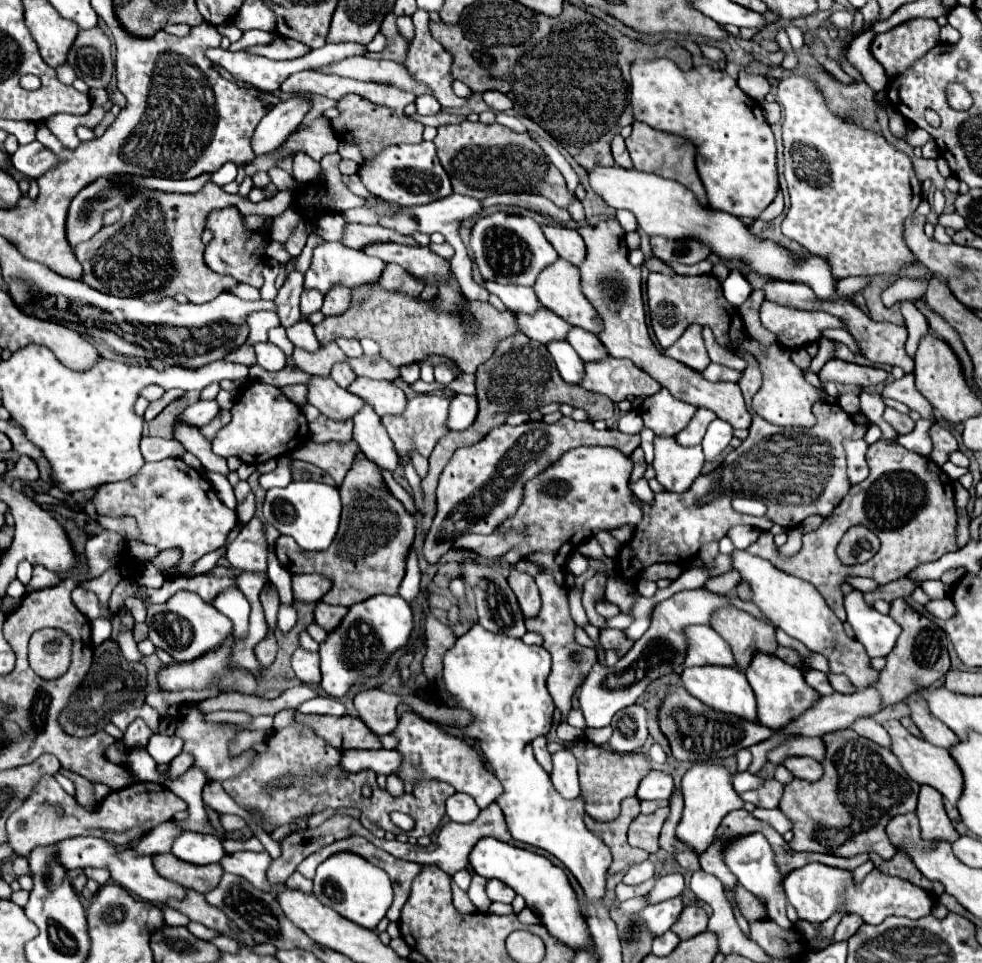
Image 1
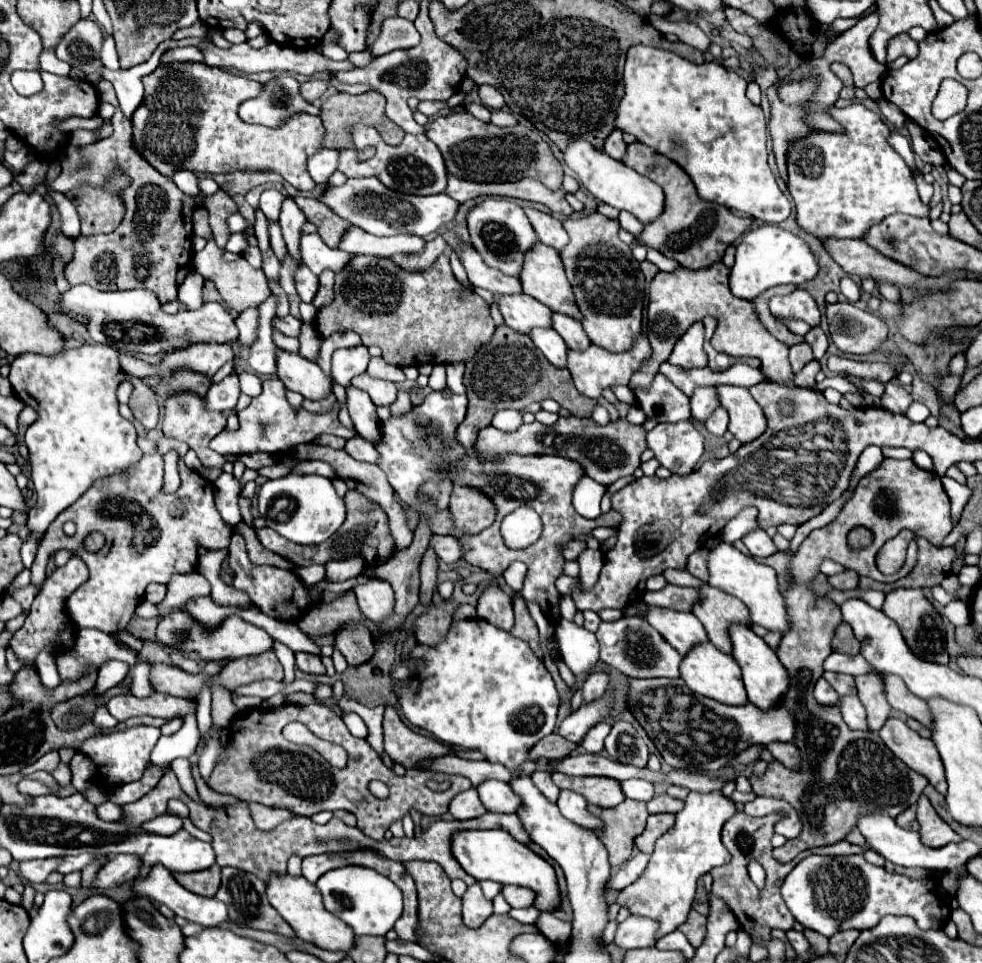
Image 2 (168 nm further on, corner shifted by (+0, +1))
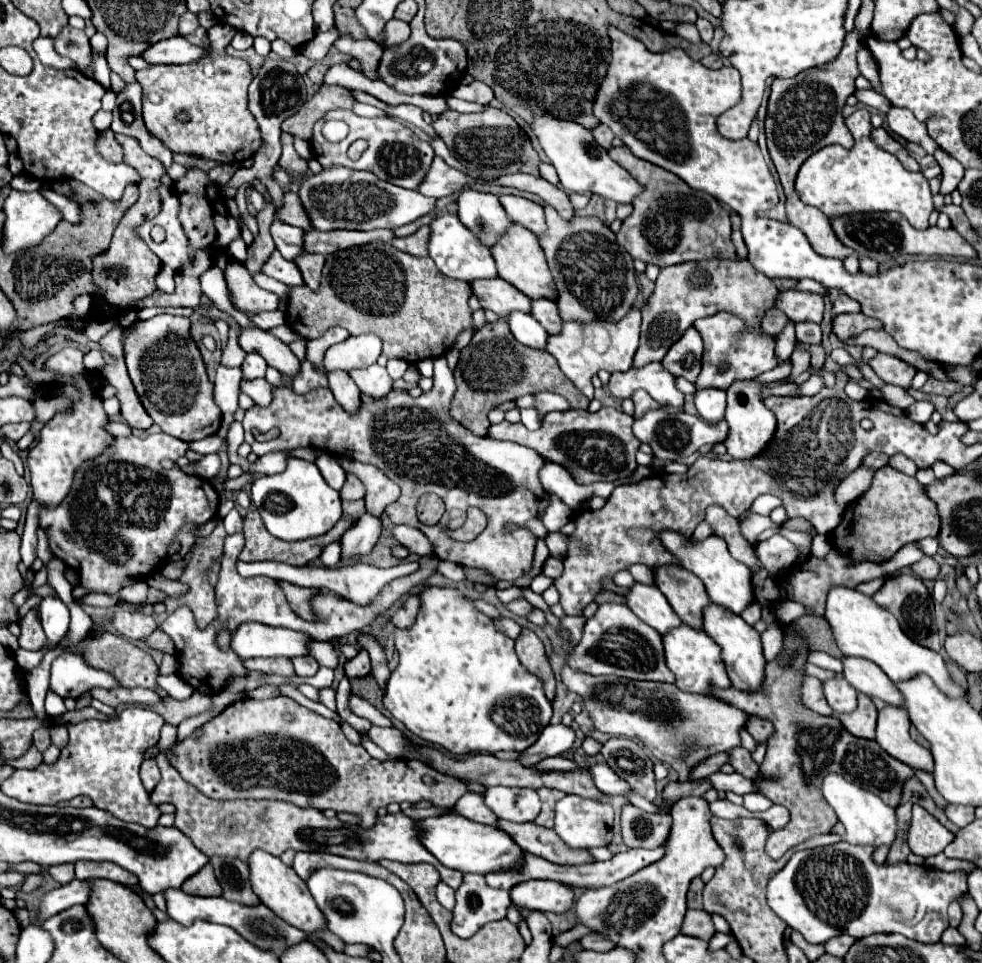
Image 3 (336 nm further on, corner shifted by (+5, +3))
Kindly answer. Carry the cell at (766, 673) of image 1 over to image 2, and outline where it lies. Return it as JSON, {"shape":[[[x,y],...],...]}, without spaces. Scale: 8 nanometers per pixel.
{"shape":[[[733,625],[729,629],[731,641],[733,641],[733,657],[743,669],[743,683],[747,689],[747,697],[753,705],[759,705],[759,709],[773,709],[779,705],[779,697],[787,691],[787,669],[783,669],[779,657],[775,657],[775,651],[757,637],[749,627],[745,625]]]}

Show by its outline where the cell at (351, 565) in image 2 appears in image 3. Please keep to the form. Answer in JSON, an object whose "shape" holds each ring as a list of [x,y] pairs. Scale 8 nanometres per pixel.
{"shape":[[[362,513],[358,521],[342,535],[342,557],[360,557],[368,555],[372,547],[376,545],[378,537],[382,533],[382,523],[380,517]]]}

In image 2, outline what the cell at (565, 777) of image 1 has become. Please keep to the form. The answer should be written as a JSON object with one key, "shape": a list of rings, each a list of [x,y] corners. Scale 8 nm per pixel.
{"shape":[[[561,789],[559,799],[557,799],[557,807],[567,819],[575,821],[581,827],[587,827],[587,829],[593,829],[593,831],[597,827],[601,827],[601,821],[597,817],[593,817],[591,813],[587,813],[587,801],[571,789],[567,789],[567,791]]]}

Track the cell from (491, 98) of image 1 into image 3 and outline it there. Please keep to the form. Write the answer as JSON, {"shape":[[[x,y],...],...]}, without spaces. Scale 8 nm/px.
{"shape":[[[472,81],[470,85],[460,85],[454,89],[452,95],[464,101],[480,103],[480,105],[488,105],[494,99],[494,91],[486,83],[480,83],[480,81]]]}

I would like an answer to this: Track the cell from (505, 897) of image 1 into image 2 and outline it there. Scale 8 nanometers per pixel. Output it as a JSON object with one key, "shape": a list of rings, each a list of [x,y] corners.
{"shape":[[[505,885],[501,895],[505,897],[505,901],[511,905],[511,907],[529,907],[533,905],[533,891],[525,889],[525,887],[515,887],[515,885]]]}

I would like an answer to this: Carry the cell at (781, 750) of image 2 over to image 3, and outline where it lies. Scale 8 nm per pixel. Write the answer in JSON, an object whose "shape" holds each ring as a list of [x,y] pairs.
{"shape":[[[748,715],[746,719],[746,731],[756,739],[756,741],[768,741],[768,737],[772,735],[774,727],[768,719],[762,719],[762,717],[754,717],[754,715]]]}

